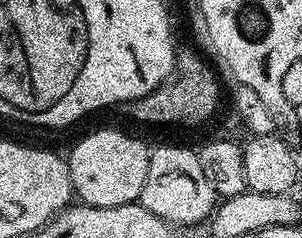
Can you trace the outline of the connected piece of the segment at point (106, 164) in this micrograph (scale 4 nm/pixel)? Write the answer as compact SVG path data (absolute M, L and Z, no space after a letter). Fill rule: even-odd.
M97 130L81 138L67 154L69 175L73 181L74 195L84 205L111 208L128 202L137 202L147 180L151 150L137 138L121 130Z

